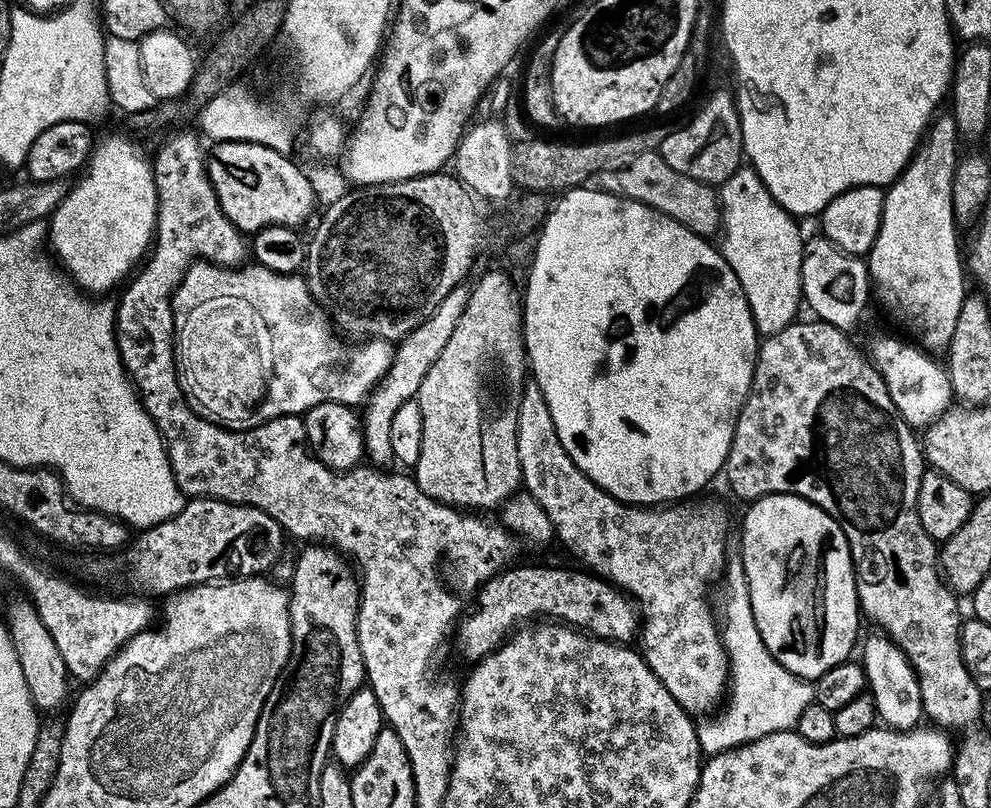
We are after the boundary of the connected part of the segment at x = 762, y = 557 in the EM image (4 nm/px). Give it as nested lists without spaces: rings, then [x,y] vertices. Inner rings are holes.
[[[777,492],[774,496],[761,496],[759,500],[751,501],[747,508],[744,525],[740,528],[738,559],[748,579],[750,606],[758,634],[762,634],[766,650],[770,650],[777,662],[790,670],[790,674],[814,682],[826,674],[826,670],[834,670],[834,666],[849,659],[855,648],[857,651],[861,639],[862,613],[856,596],[856,571],[852,569],[848,539],[842,526],[838,526],[826,510],[800,496]]]

